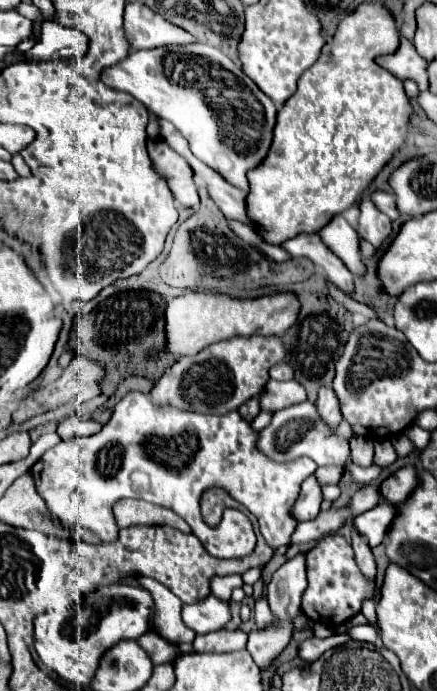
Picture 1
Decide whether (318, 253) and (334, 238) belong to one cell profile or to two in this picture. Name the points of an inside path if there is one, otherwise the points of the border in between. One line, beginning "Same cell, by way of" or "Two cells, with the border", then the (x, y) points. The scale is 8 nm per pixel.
Two cells, with the border (319, 234), (323, 243), (345, 263), (354, 276)

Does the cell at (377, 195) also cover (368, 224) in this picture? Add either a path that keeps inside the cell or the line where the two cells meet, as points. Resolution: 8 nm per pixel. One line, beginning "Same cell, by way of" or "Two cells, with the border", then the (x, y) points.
Two cells, with the border (369, 193), (371, 201), (373, 201), (375, 207), (377, 207), (379, 211), (385, 213), (385, 215), (387, 215), (389, 219), (392, 219), (392, 222)

